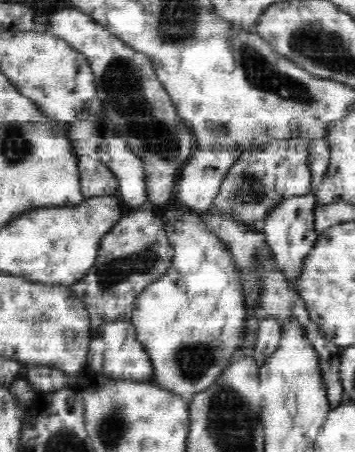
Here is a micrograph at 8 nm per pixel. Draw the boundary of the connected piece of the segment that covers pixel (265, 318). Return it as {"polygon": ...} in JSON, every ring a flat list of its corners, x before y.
{"polygon":[[257,310,257,319,259,326,255,348,253,348,253,358,259,366,263,365,265,359,275,352,279,346,282,326,276,321,276,318,269,316,265,310]]}

